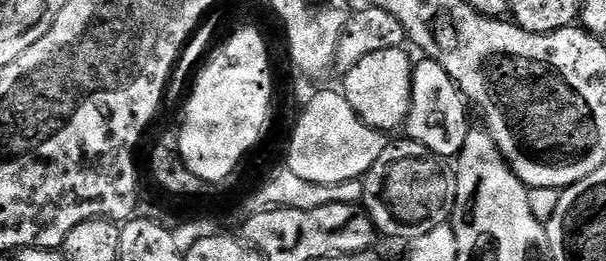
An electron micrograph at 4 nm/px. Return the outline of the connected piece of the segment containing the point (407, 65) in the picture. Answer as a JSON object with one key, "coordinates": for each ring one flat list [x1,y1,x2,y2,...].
{"coordinates":[[403,47,376,50,372,54,367,54,366,58,362,58,348,72,343,73,342,93,357,112,361,122,375,128,377,132,392,134,395,128,403,129,408,121,414,60,405,52]]}

